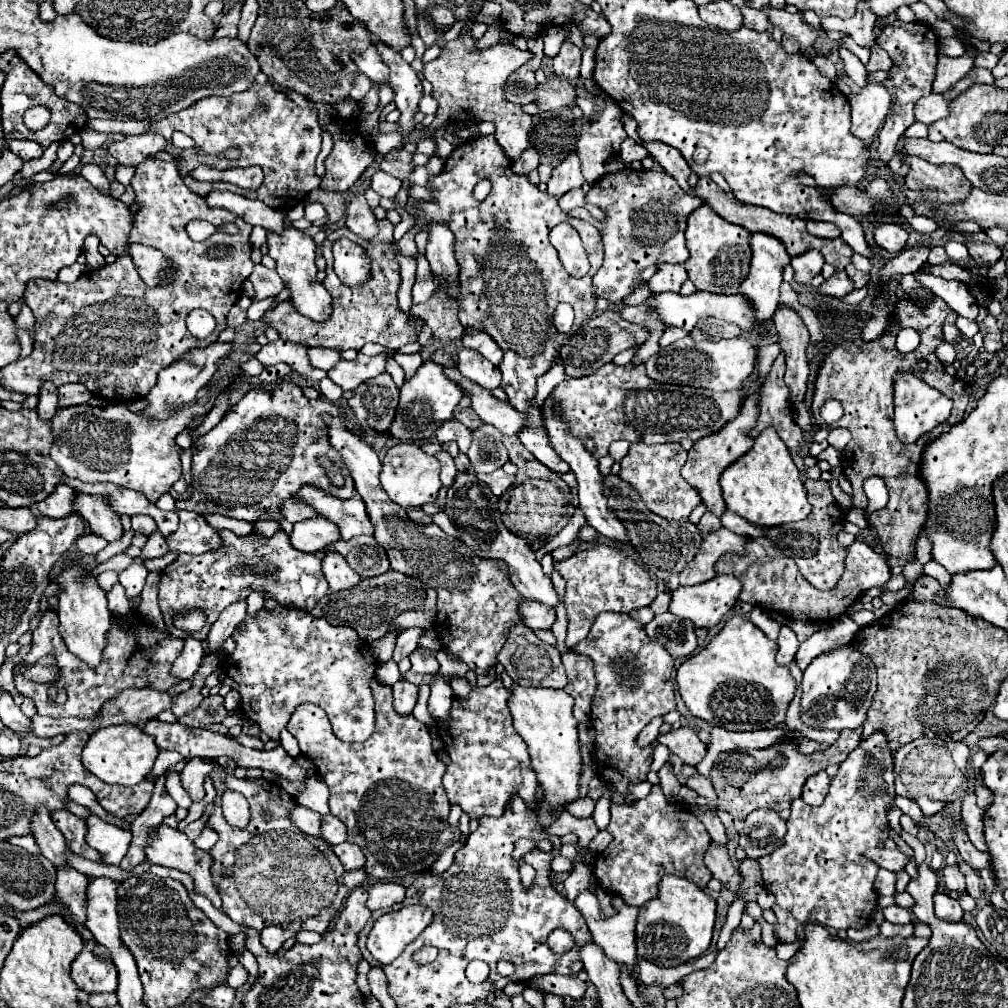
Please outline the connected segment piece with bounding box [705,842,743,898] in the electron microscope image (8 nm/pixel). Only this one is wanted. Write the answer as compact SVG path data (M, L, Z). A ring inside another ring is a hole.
M711 842L707 854L705 854L705 864L711 870L713 878L717 878L729 892L733 892L735 898L739 898L739 884L741 884L741 874L735 870L731 856L727 854L727 848L719 848Z

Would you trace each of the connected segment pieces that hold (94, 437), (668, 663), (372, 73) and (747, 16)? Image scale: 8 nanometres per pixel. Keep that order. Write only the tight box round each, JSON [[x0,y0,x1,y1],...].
[[51,390,213,502],[575,612,675,794],[353,46,389,84],[741,8,769,32]]

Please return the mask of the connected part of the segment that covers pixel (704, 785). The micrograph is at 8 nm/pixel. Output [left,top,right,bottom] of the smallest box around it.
[685,776,717,806]

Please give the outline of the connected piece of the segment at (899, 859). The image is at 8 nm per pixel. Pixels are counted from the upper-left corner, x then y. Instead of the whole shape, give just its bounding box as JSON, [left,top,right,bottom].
[869,850,909,872]

